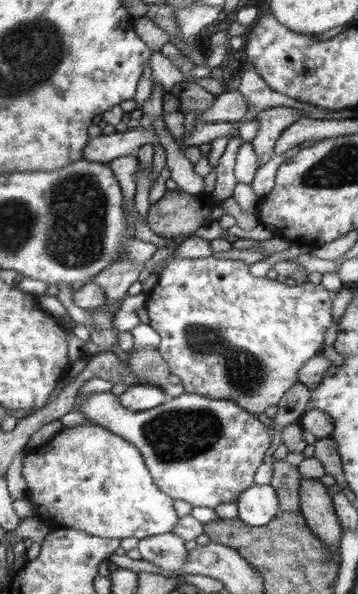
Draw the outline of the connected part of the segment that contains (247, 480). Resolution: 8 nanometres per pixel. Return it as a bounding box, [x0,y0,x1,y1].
[74,392,268,509]

